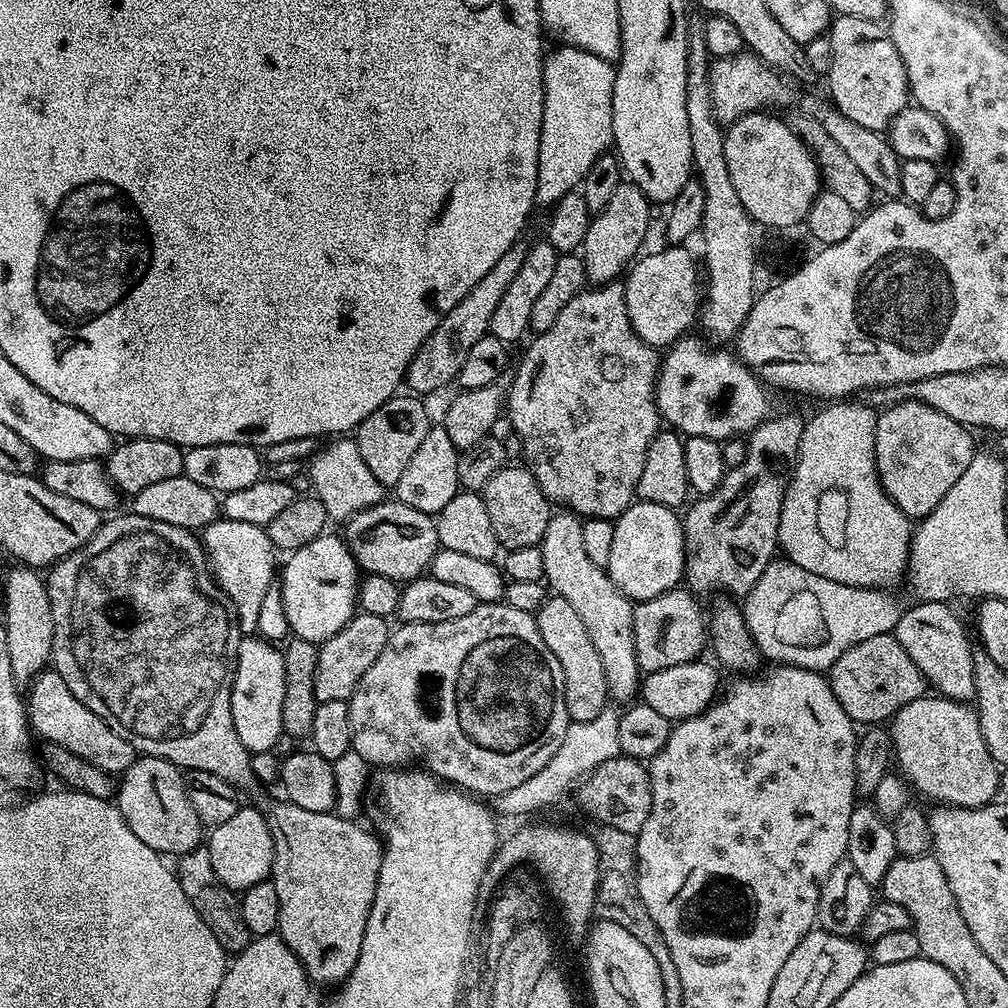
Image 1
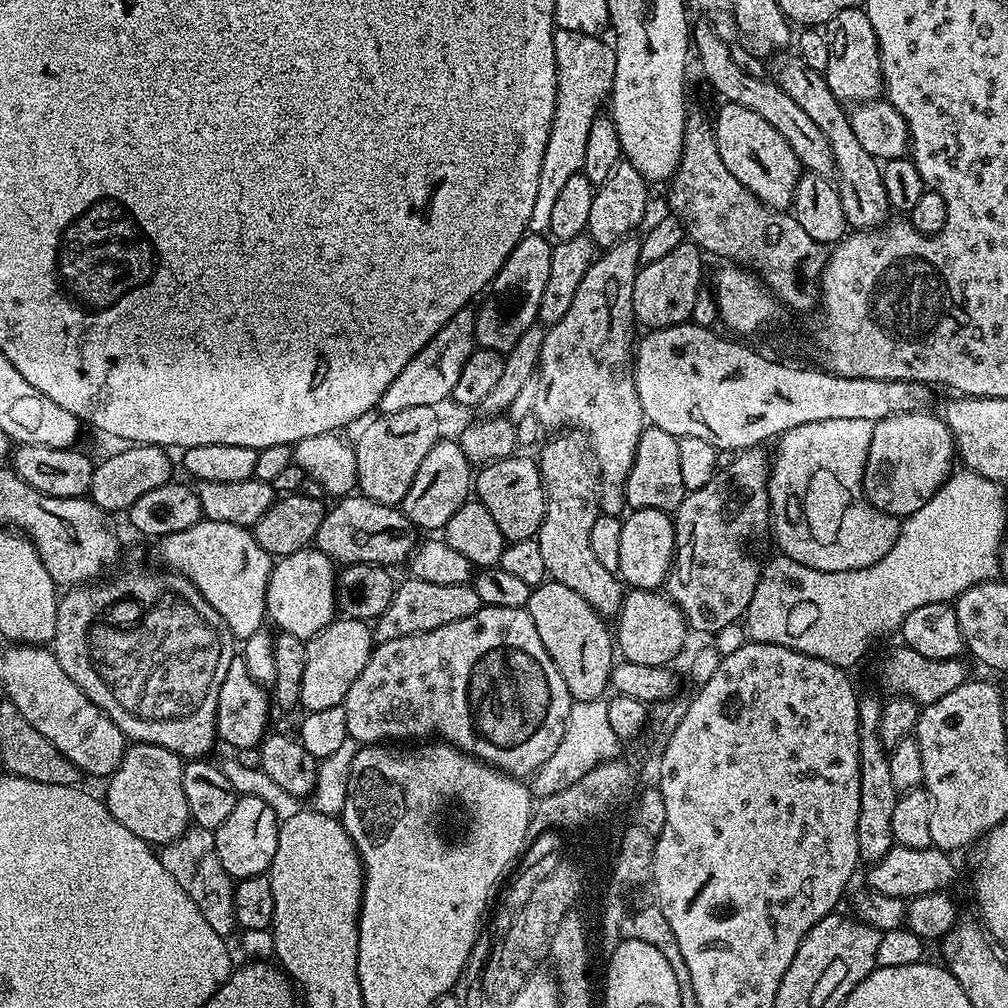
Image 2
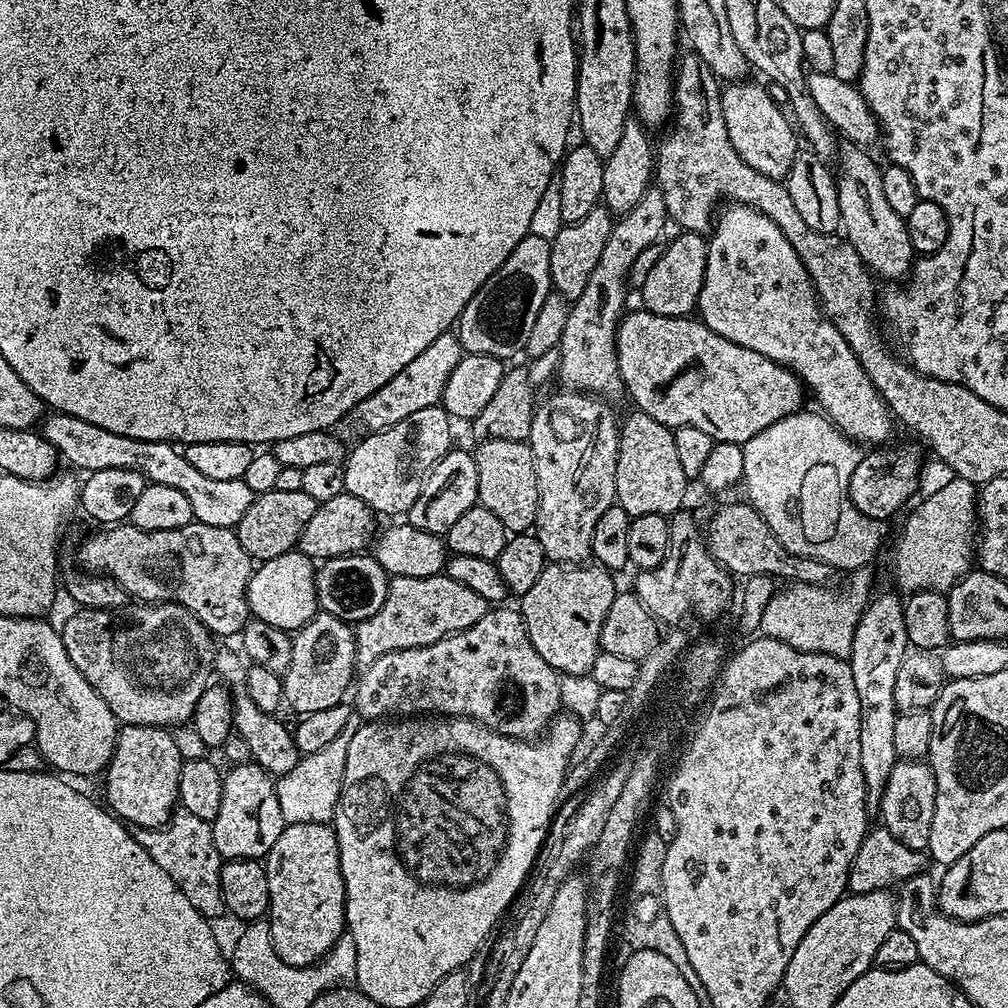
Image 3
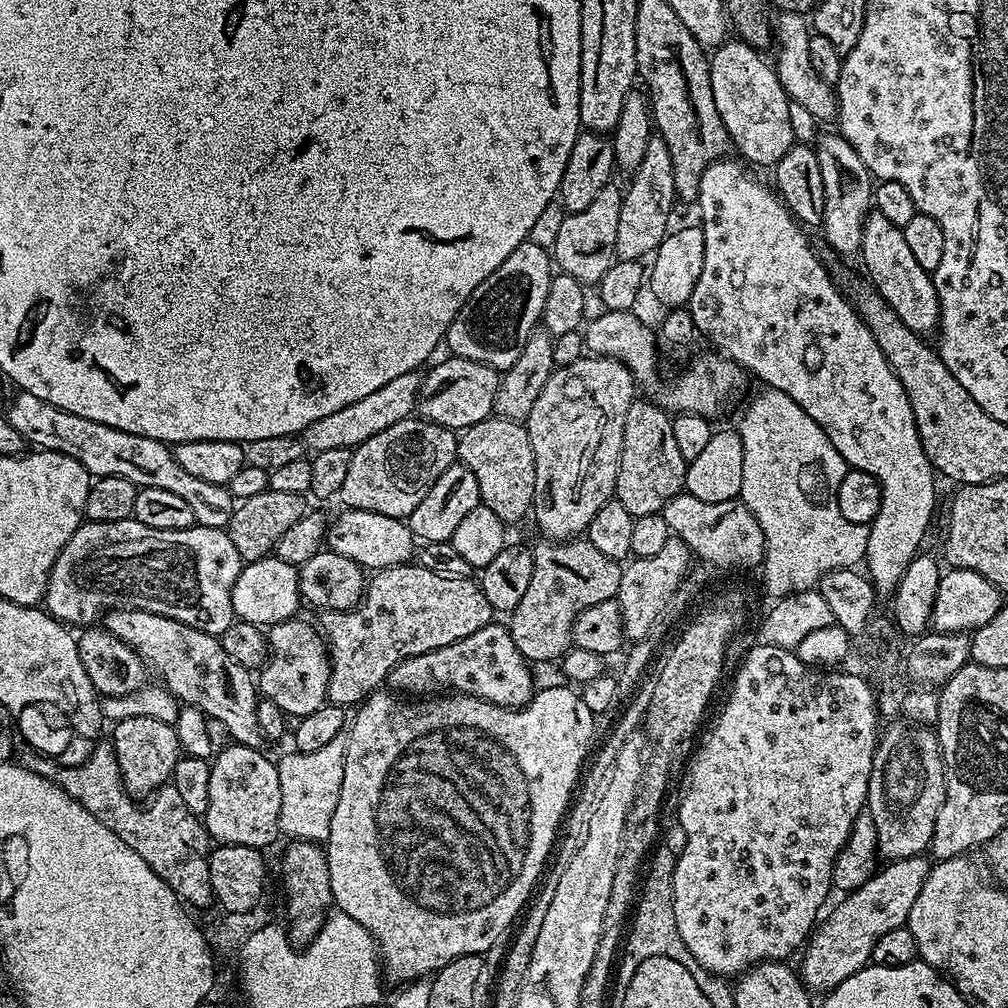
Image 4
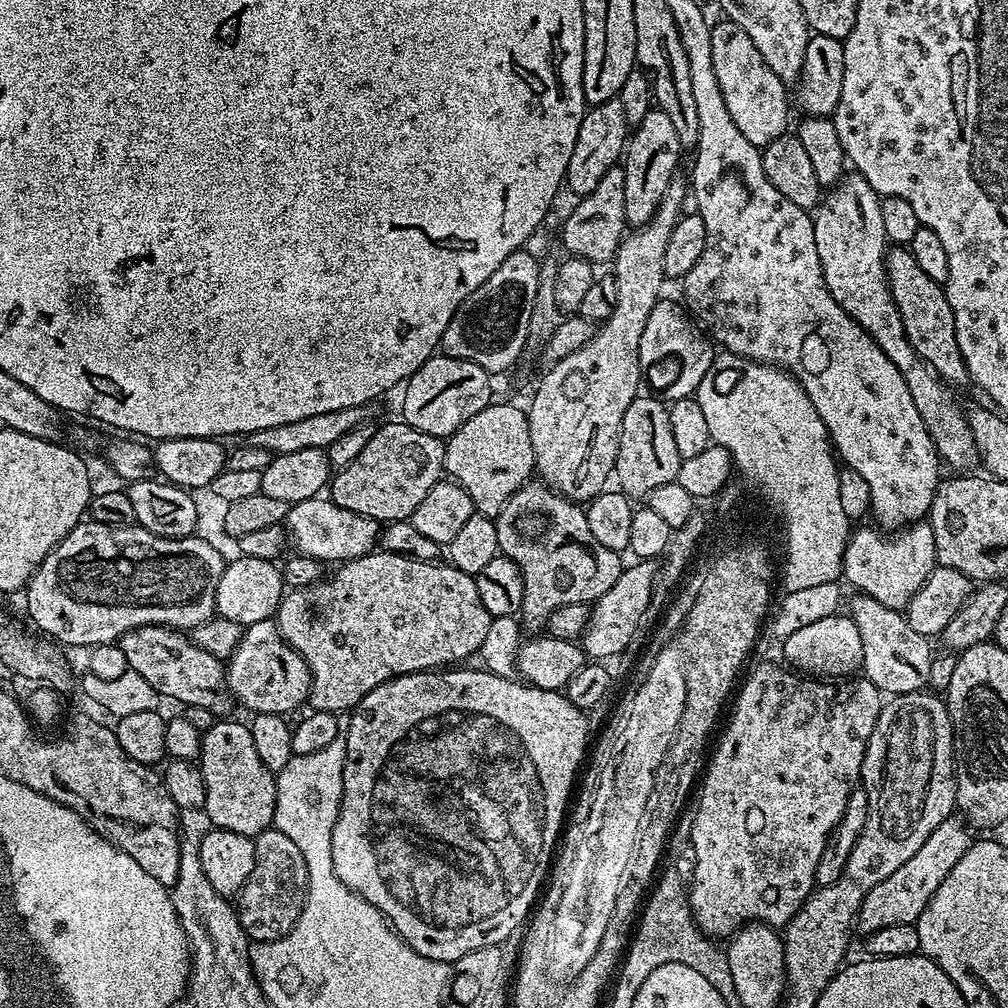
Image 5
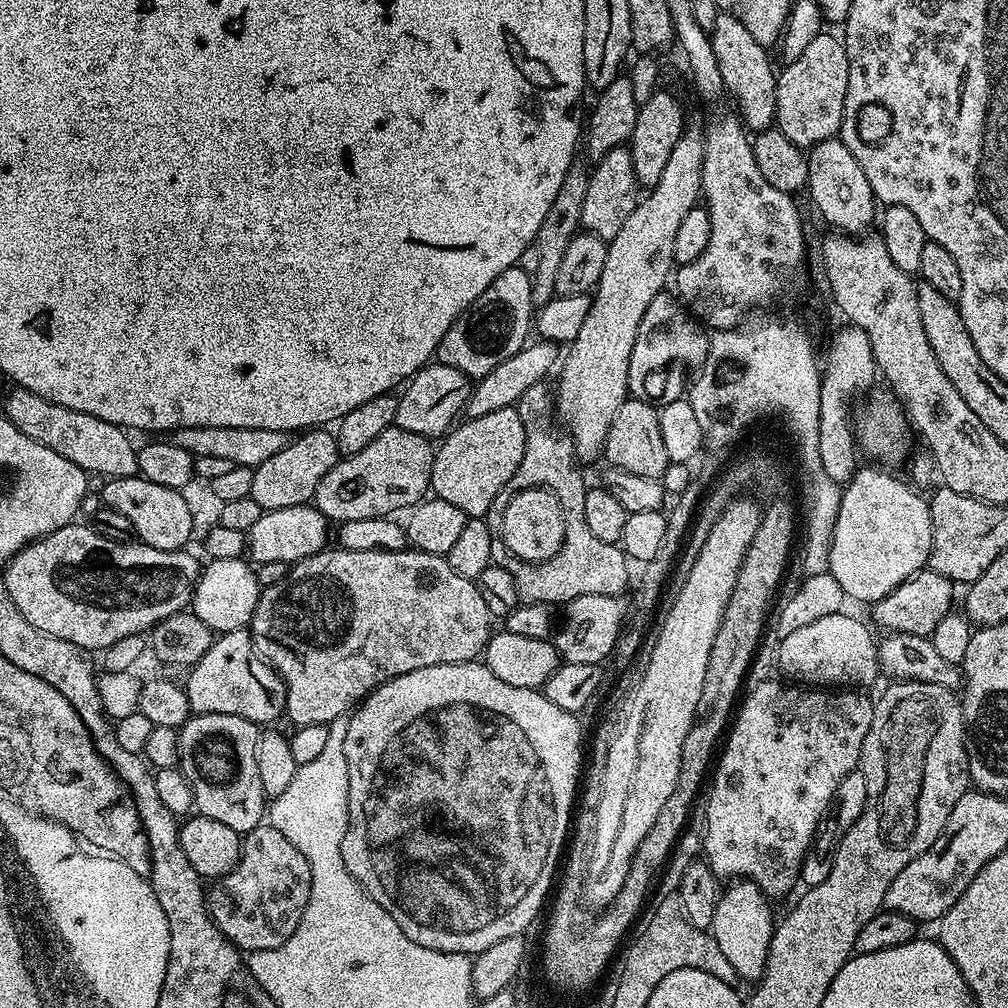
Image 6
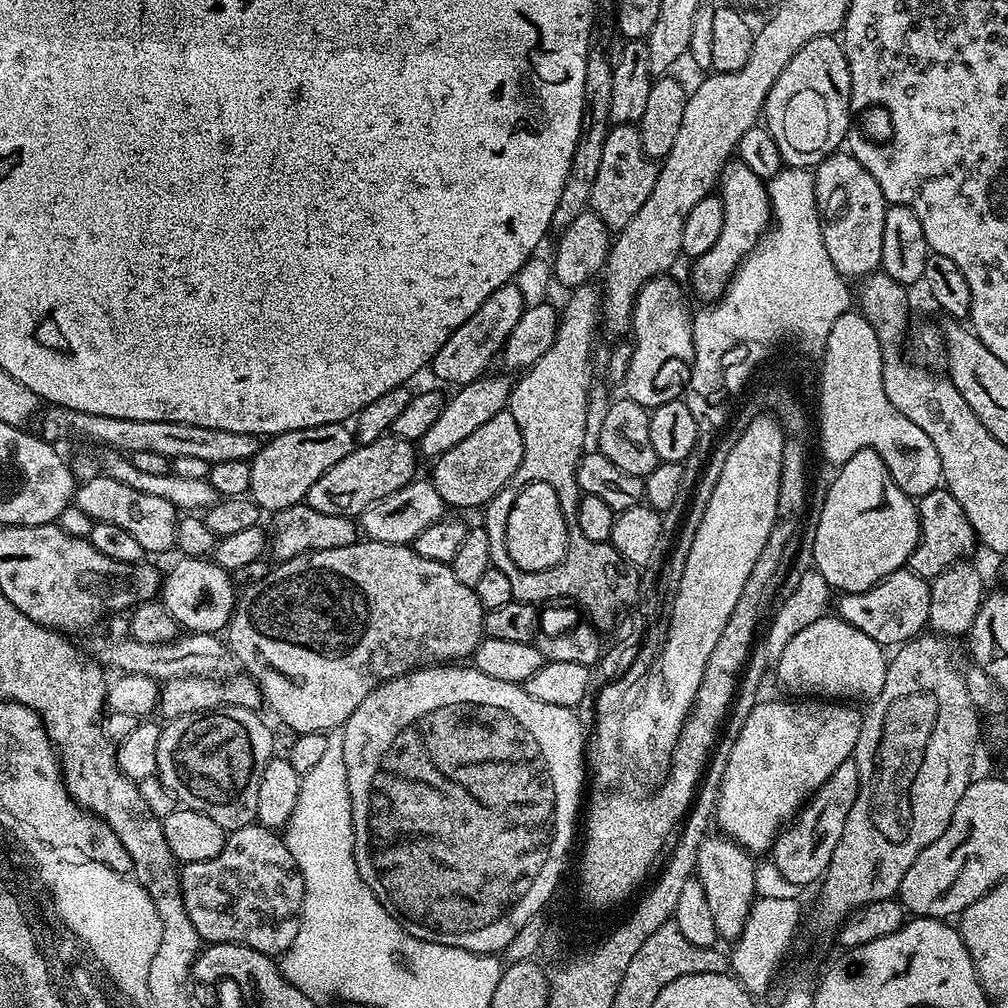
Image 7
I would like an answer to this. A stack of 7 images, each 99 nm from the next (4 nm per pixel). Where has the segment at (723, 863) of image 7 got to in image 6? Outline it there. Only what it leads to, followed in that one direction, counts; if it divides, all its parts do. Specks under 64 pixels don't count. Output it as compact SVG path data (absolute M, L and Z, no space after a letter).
M736 878L729 884L732 885L716 897L710 931L723 956L730 961L730 966L734 966L737 977L741 981L756 982L764 975L772 941L774 916L772 920L772 908L768 905L771 903L769 897L750 879Z

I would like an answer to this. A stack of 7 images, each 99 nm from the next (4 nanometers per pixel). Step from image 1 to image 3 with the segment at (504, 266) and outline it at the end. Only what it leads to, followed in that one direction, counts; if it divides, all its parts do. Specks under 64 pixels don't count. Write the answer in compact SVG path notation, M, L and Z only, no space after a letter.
M455 331L443 332L441 336L434 338L434 342L430 342L430 346L426 346L426 350L422 350L422 354L418 354L418 358L414 358L414 362L410 362L410 366L406 366L406 370L398 370L398 374L394 374L394 378L390 378L390 382L386 382L382 390L374 390L370 398L362 398L362 402L352 408L350 420L361 424L368 432L381 432L394 426L394 422L402 422L402 418L410 418L410 414L417 410L439 405L444 399L446 382L450 382L454 366L458 366L464 355L465 350Z

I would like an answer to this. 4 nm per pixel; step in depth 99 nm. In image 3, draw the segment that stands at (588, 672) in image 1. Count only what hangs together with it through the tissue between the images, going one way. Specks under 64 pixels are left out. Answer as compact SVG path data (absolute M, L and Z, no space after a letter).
M592 566L588 572L588 600L532 600L519 601L518 611L528 628L528 637L558 674L582 675L591 673L594 660L600 656L600 627L614 602L618 585L612 581L613 573L607 568Z

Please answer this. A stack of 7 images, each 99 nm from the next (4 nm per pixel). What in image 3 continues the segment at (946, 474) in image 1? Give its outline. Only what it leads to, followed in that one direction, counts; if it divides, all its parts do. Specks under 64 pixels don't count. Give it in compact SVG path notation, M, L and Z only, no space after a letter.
M904 444L901 448L888 448L880 446L875 450L863 453L854 466L854 474L850 474L850 486L848 497L862 514L866 514L875 520L885 522L911 498L919 486L920 480L916 475L920 472L920 452L912 444Z

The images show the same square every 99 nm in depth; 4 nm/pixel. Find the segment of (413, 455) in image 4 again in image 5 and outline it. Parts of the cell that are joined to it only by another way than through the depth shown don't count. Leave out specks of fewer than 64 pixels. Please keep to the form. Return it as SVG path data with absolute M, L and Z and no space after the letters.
M384 424L373 431L370 442L366 442L366 450L350 462L350 466L339 469L330 480L330 498L342 510L354 510L354 514L369 516L377 522L389 520L406 520L412 512L430 494L430 490L442 478L444 472L444 440L439 436L431 436L422 430L414 430L408 424Z

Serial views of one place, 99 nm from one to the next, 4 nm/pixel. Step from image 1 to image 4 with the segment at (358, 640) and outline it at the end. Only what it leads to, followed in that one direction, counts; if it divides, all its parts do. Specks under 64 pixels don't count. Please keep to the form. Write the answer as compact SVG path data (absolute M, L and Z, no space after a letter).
M301 618L283 620L267 629L268 655L264 669L258 672L258 692L263 699L274 702L289 717L314 714L326 703L332 664L328 660L328 645L315 627Z

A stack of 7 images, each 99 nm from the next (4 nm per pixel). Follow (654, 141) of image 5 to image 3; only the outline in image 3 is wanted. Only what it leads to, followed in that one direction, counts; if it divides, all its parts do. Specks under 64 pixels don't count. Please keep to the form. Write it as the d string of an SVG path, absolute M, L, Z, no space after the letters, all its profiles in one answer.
M649 187L648 192L634 206L634 210L623 213L613 223L610 238L606 238L606 247L586 290L577 300L571 301L566 318L566 330L558 345L560 352L560 380L565 389L586 392L593 396L608 398L611 392L621 391L622 381L618 370L616 353L616 327L625 315L624 288L629 287L628 271L634 266L634 258L642 254L650 245L657 243L664 232L668 220L666 202L662 202L659 188Z

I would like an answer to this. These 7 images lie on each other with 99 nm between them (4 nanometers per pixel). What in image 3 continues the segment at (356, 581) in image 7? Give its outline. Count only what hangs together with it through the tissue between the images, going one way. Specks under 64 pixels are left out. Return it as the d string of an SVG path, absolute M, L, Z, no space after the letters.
M447 574L430 578L393 576L382 608L373 617L355 625L356 663L361 669L370 667L382 654L394 650L410 650L430 646L455 632L466 630L490 611L488 601L467 586L454 582Z

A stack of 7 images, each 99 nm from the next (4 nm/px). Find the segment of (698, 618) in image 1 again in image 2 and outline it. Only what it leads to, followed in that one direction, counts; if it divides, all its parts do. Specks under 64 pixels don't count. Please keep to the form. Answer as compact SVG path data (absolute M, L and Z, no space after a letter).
M633 588L625 591L620 615L615 617L614 644L623 659L638 662L638 666L668 666L677 659L689 631L688 622L684 618L684 611L663 591L651 588Z

